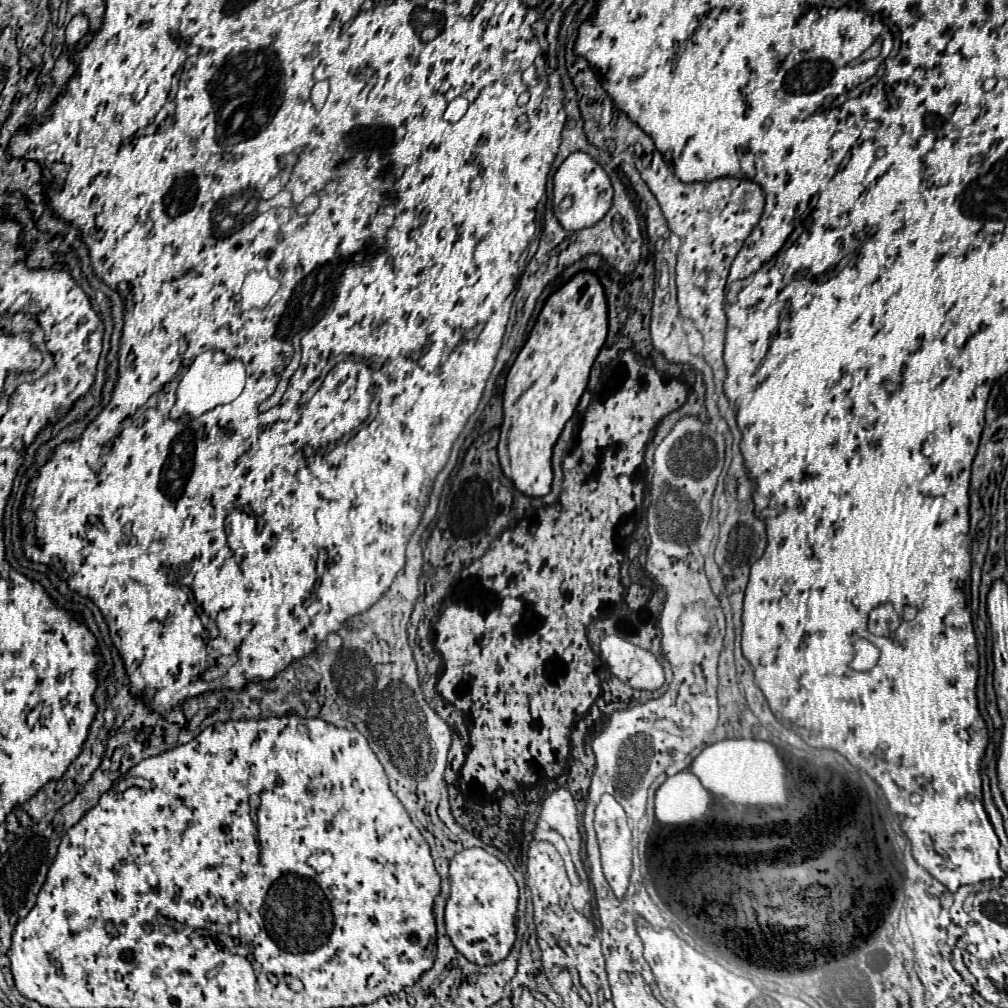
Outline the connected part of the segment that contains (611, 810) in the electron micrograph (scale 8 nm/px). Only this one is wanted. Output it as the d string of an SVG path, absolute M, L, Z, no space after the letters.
M605 795L601 799L601 803L597 805L595 831L597 831L597 839L599 839L599 847L601 847L603 873L609 881L609 885L613 887L615 895L623 897L627 891L627 885L629 885L629 877L631 877L631 829L627 825L627 815L625 815L623 807L611 795Z

